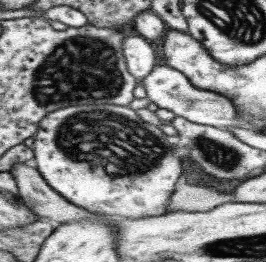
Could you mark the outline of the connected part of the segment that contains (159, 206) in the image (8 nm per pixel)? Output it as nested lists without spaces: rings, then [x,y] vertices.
[[[115,104],[72,105],[47,113],[33,134],[32,164],[58,195],[93,214],[111,218],[147,218],[168,211],[172,193],[183,173],[182,156],[160,126],[149,124],[129,106]]]

